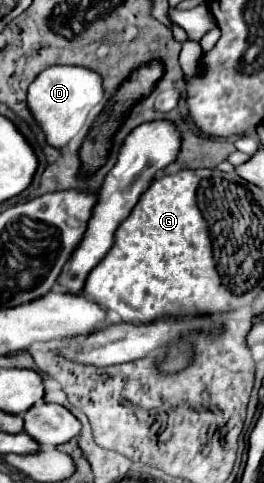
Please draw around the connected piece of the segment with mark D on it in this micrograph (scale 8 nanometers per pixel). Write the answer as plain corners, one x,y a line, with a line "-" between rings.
79,65
47,67
29,85
29,97
27,97
33,117
47,135
47,143
57,149
63,149
71,139
79,137
85,131
91,111
103,101
105,101
105,91
101,75
93,69
85,69

